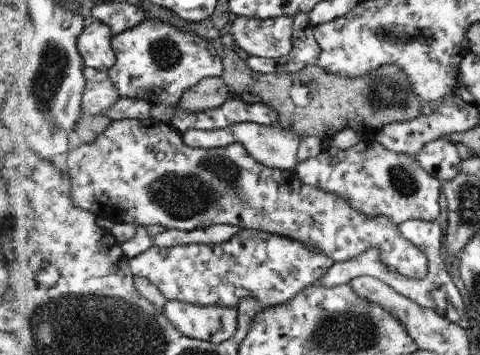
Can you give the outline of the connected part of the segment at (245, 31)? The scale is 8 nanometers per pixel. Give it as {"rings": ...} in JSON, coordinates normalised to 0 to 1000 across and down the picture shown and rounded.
{"rings":[[[496,45],[479,93],[492,132],[510,155],[552,163],[590,161],[606,141],[610,54],[521,54]]]}

